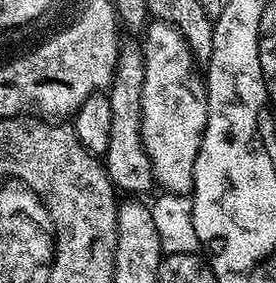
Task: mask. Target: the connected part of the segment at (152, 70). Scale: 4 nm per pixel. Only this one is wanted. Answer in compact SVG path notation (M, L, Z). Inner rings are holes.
M153 20L142 34L142 141L150 155L155 184L169 193L191 194L194 159L208 122L208 103L190 86L196 81L197 62L186 39L173 25Z

